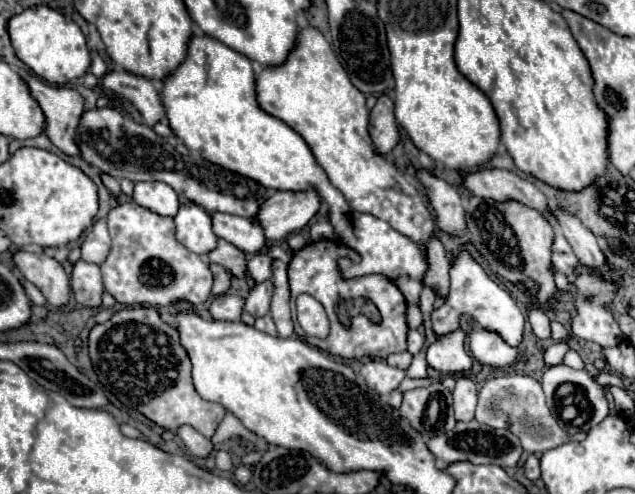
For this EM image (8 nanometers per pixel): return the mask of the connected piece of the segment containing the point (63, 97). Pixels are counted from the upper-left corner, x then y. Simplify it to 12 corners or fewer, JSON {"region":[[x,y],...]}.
{"region":[[25,78],[45,114],[47,138],[77,156],[83,98],[73,88]]}

